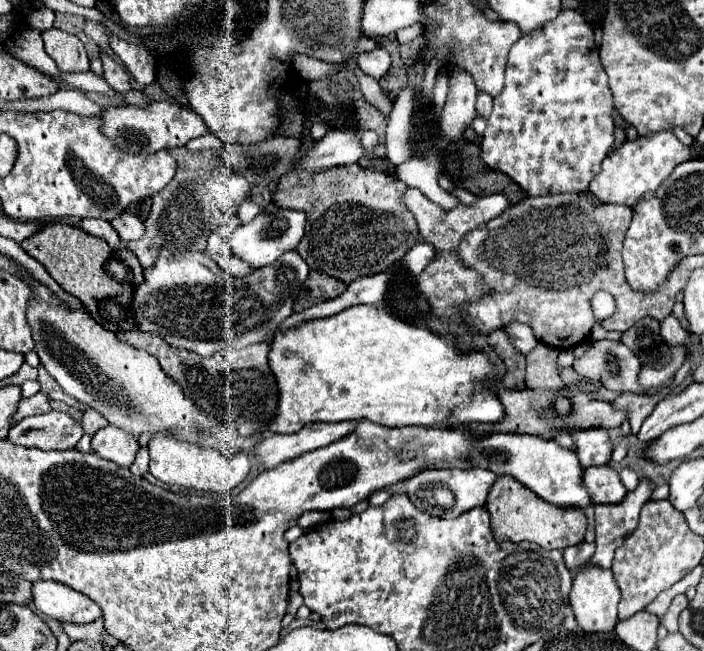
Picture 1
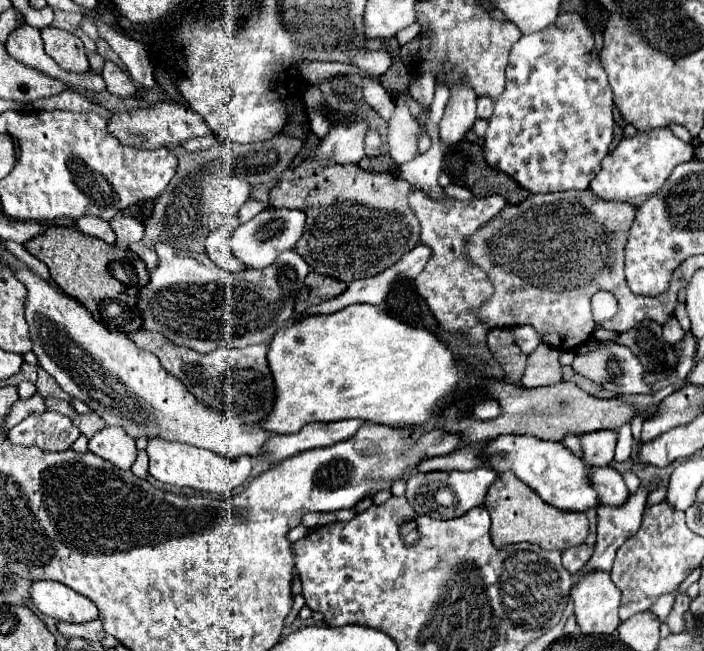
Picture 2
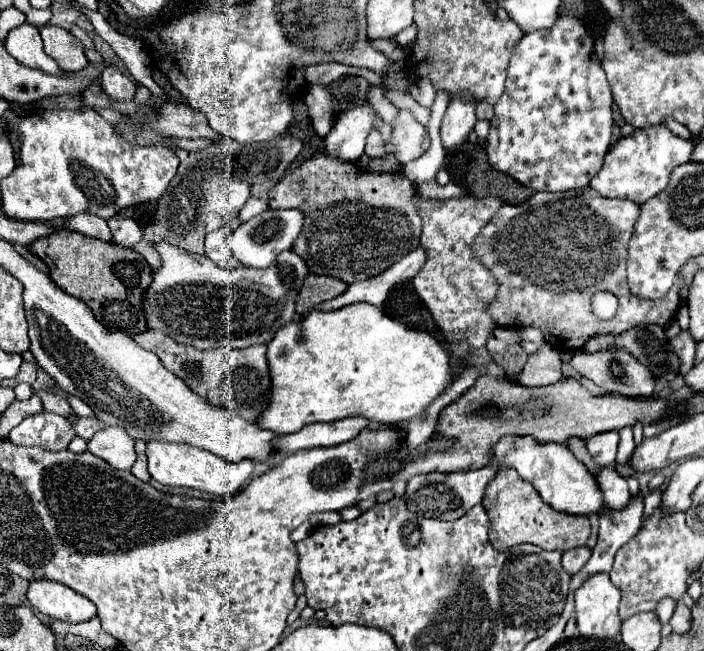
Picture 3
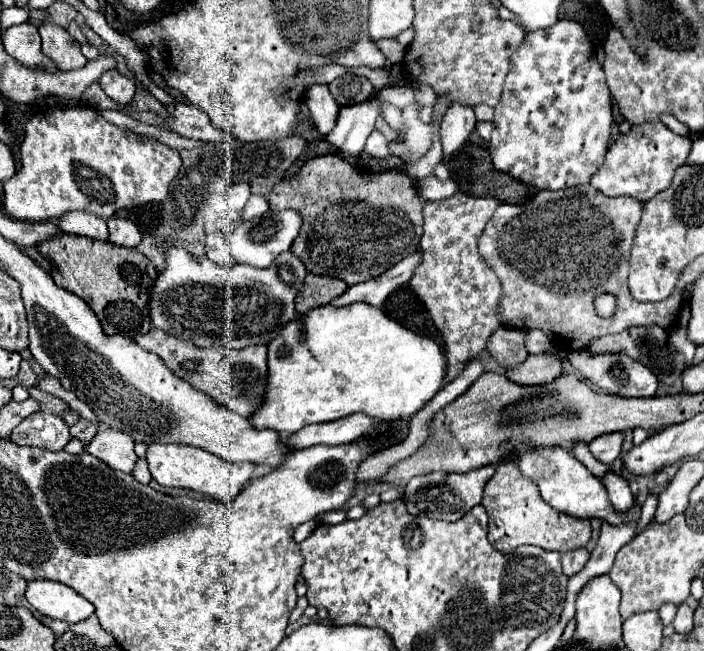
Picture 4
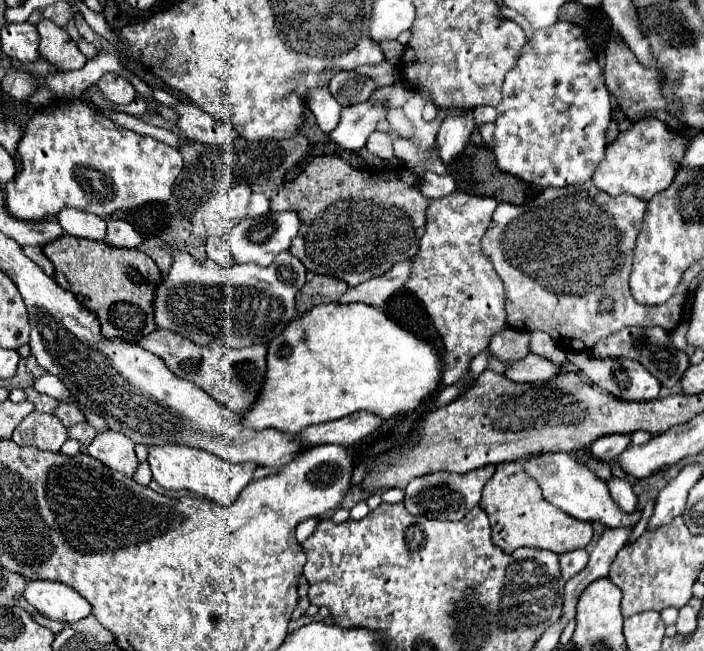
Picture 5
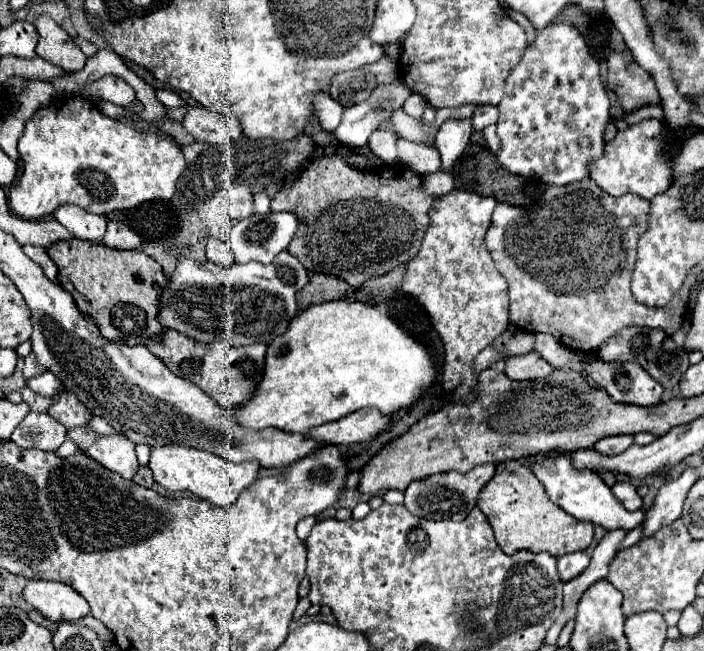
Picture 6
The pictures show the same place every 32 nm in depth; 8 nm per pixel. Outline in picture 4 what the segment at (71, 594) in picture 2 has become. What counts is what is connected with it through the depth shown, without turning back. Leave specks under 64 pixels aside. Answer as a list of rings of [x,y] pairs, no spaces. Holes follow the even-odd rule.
[[[34,580],[28,582],[26,600],[44,616],[64,622],[80,622],[94,614],[94,606],[74,592],[72,588],[64,586],[62,582],[50,580]]]

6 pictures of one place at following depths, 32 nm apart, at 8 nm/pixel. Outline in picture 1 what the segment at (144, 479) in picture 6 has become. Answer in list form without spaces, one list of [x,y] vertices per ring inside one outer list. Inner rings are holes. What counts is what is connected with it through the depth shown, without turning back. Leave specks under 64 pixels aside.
[[[140,448],[138,450],[138,456],[136,456],[134,464],[130,466],[130,470],[136,476],[144,476],[148,472],[148,448]]]

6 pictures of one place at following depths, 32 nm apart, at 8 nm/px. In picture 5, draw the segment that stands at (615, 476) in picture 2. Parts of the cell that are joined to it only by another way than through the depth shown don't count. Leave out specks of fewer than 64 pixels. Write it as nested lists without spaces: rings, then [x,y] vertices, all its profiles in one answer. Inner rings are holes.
[[[612,478],[608,482],[610,494],[614,498],[614,502],[626,510],[626,512],[634,512],[638,508],[638,496],[632,490],[632,484],[628,480],[620,480],[620,478]]]

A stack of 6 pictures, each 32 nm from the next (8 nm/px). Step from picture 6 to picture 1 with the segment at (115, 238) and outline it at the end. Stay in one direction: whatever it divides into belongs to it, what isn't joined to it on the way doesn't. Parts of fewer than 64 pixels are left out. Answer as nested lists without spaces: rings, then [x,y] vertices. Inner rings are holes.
[[[120,214],[110,224],[118,232],[118,236],[120,236],[120,248],[126,248],[128,242],[140,240],[144,236],[144,224],[134,214]]]

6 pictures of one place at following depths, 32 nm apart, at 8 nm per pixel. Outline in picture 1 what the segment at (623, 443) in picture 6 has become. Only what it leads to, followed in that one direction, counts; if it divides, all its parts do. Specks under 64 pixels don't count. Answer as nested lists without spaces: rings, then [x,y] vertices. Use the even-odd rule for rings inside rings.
[[[594,428],[594,430],[578,430],[572,432],[576,440],[576,454],[580,458],[580,464],[584,468],[590,466],[602,466],[608,464],[612,458],[612,438],[604,428]]]

